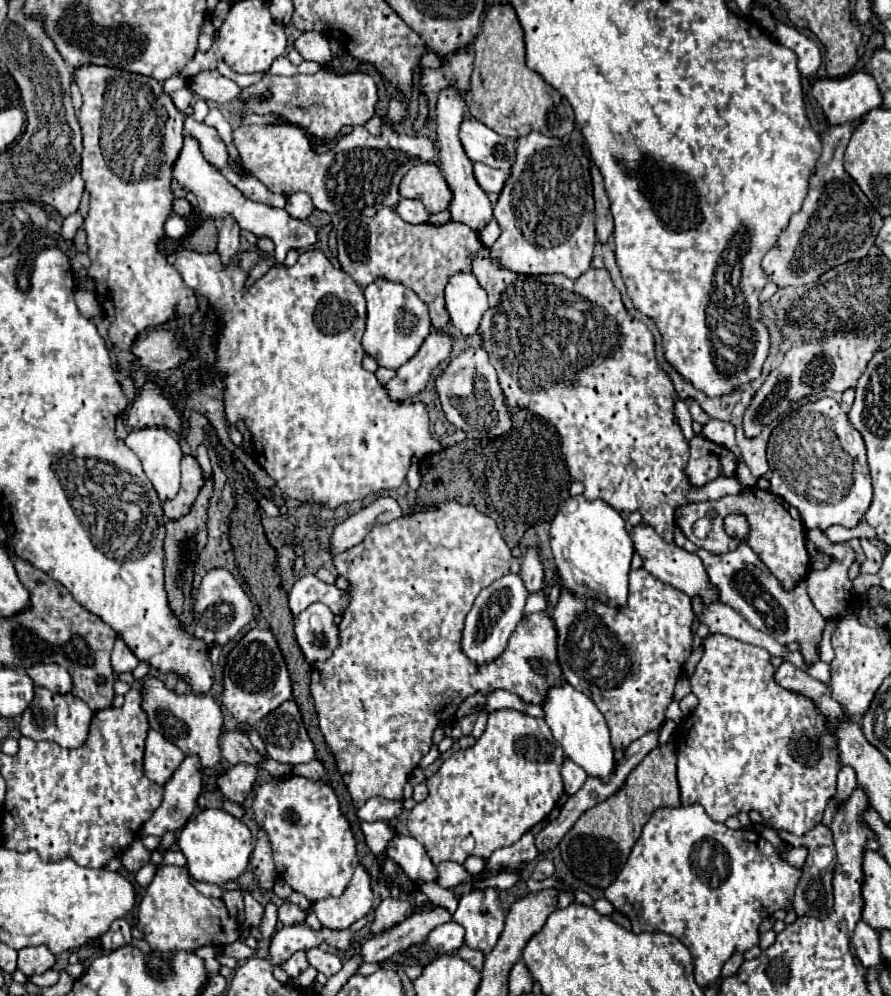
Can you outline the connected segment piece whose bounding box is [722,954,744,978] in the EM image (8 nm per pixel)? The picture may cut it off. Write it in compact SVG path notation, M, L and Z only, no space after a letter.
M732 954L732 958L730 958L730 960L724 964L724 968L722 968L722 976L728 978L728 976L736 974L736 970L740 968L742 962L744 962L744 956L742 956L742 954Z

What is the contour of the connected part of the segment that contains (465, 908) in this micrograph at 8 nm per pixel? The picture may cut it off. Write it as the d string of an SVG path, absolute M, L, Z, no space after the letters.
M472 890L460 896L458 910L452 914L452 920L464 926L466 944L470 948L488 954L504 928L504 908L500 904L498 890Z

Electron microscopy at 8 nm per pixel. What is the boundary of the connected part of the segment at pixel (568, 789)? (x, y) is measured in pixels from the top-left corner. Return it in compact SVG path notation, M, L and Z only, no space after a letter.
M564 760L564 766L562 766L562 780L564 780L564 794L566 796L574 796L586 782L586 774L580 766L576 766L572 760Z

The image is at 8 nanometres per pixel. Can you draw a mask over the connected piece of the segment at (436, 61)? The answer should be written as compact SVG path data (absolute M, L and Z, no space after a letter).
M430 51L422 57L420 61L420 69L438 68L443 64L444 61L445 61L445 58L438 56L433 51Z

